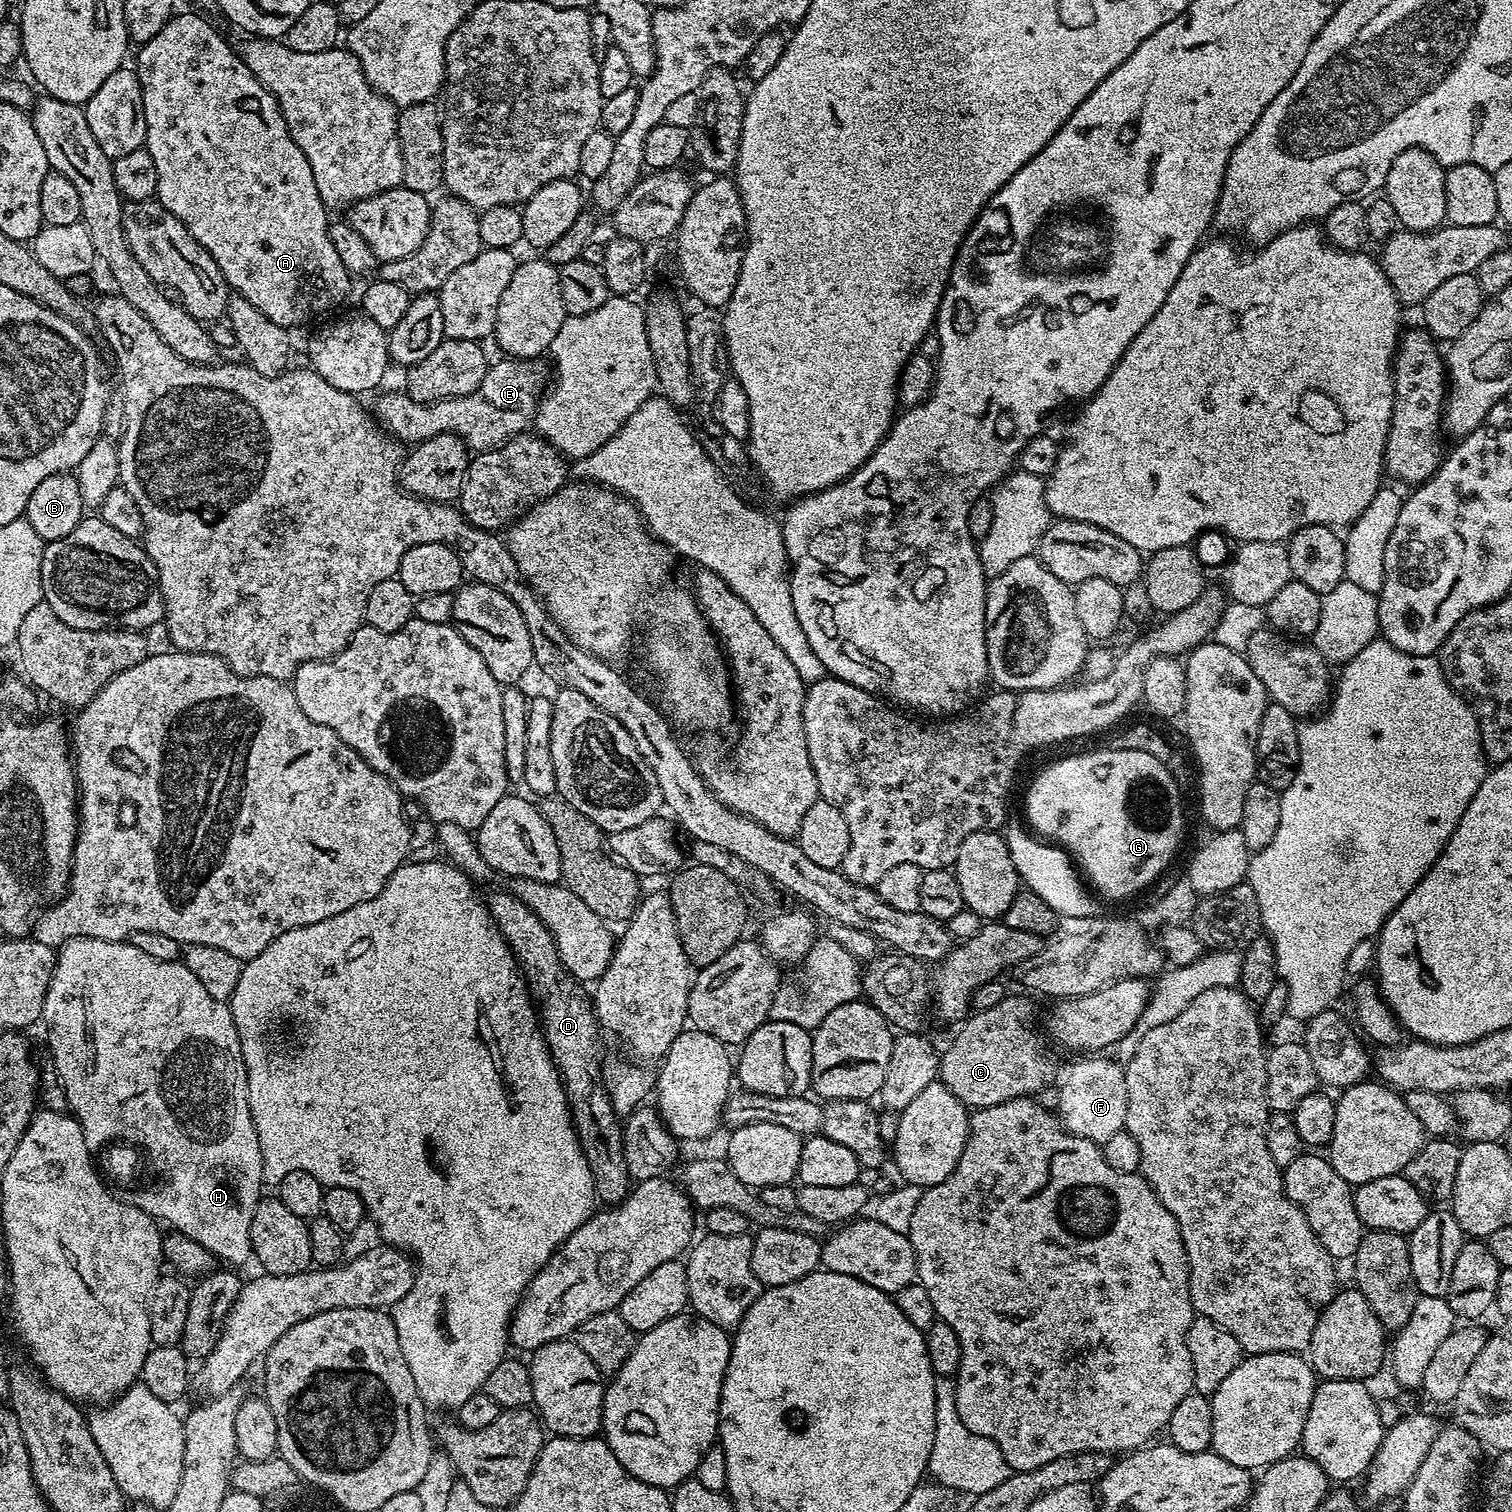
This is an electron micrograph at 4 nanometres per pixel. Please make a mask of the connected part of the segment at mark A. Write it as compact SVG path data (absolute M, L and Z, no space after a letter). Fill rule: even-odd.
M187 10L181 14L174 14L150 38L145 44L139 45L140 53L136 56L134 71L136 77L140 79L142 86L142 106L146 114L146 138L144 143L147 147L150 158L154 158L154 170L158 170L158 186L156 187L155 199L170 214L174 214L194 234L201 246L214 258L218 270L226 278L229 289L235 290L250 306L258 306L270 322L278 322L278 326L289 330L295 330L299 324L304 324L307 320L312 320L315 316L320 316L323 312L328 312L331 308L336 308L348 296L348 291L354 283L348 268L342 266L342 258L338 258L338 250L334 250L334 242L330 242L328 226L330 223L329 209L324 207L322 198L318 194L318 186L314 182L314 170L310 170L310 162L306 162L306 154L298 150L286 122L282 118L282 110L278 102L264 89L262 82L246 70L246 62L242 62L239 51L232 48L224 41L224 36L211 24L211 19L197 14L195 11Z

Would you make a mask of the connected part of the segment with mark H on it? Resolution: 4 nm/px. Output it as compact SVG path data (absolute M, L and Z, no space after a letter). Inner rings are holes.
M77 936L67 940L61 944L56 952L56 963L52 966L52 976L48 979L48 989L46 990L46 998L44 999L44 1015L42 1024L48 1027L48 1048L50 1051L50 1059L56 1067L56 1077L60 1079L60 1084L64 1088L64 1093L68 1099L68 1106L71 1115L76 1117L80 1123L80 1129L84 1135L84 1140L89 1146L96 1144L104 1144L103 1146L111 1145L113 1142L127 1142L129 1145L138 1146L139 1151L149 1156L158 1167L164 1171L164 1181L157 1186L153 1192L145 1194L141 1200L138 1200L138 1207L146 1214L150 1214L152 1219L157 1222L163 1222L169 1229L181 1232L184 1236L189 1236L192 1240L197 1240L207 1252L211 1252L217 1261L225 1260L225 1265L236 1266L232 1264L244 1264L247 1260L253 1259L252 1243L250 1242L250 1222L254 1218L254 1210L260 1204L262 1193L260 1187L266 1184L264 1178L264 1163L262 1162L262 1146L258 1142L258 1134L254 1126L254 1118L250 1114L250 1102L248 1101L248 1071L244 1065L242 1058L242 1046L240 1045L240 1035L234 1026L234 1018L232 1017L231 1007L225 1001L212 1000L210 994L206 994L206 986L202 986L202 982L198 982L198 978L194 978L194 974L183 962L171 960L170 962L158 962L158 958L150 958L150 954L142 954L142 950L138 950L130 942L121 942L118 940L91 940L85 936Z

